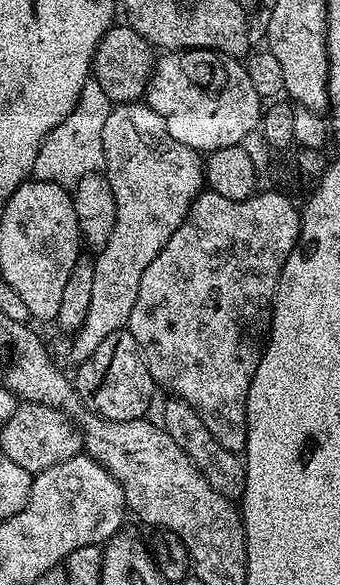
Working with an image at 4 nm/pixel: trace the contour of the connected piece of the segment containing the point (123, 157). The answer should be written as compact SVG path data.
M147 102L118 103L113 106L110 117L106 117L106 126L102 129L102 149L102 171L108 176L110 187L114 189L116 220L114 233L110 233L110 241L95 256L94 293L90 297L90 309L80 328L71 336L72 359L76 365L88 359L90 353L94 353L94 349L98 349L98 345L102 345L102 341L110 337L110 333L127 328L130 309L134 309L134 301L138 301L138 285L142 281L142 273L146 273L146 265L150 265L150 261L158 257L166 241L174 237L190 205L206 187L206 163L201 152L182 145L182 141L171 139L163 121L154 121Z

